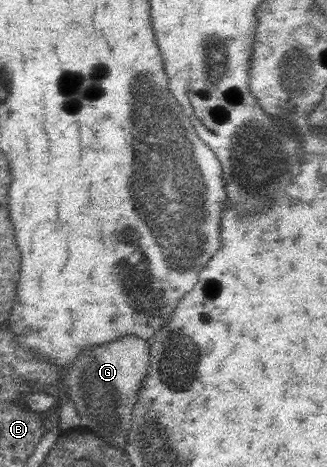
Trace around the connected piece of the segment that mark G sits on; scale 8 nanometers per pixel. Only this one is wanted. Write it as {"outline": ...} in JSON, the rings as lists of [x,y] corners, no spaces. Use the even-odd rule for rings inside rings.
{"outline":[[[137,335],[85,347],[63,374],[69,398],[82,418],[81,427],[97,434],[108,444],[125,450],[133,407],[149,372],[150,358],[149,344]]]}

